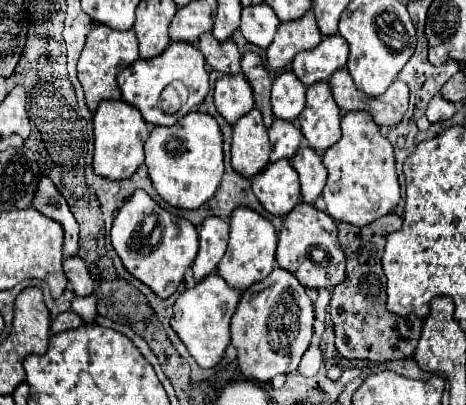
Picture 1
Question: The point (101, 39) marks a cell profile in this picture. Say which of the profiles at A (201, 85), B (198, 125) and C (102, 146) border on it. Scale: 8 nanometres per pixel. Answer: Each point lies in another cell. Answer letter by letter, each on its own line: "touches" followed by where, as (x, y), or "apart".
A: touches (119, 73)
B: apart
C: touches (106, 99)

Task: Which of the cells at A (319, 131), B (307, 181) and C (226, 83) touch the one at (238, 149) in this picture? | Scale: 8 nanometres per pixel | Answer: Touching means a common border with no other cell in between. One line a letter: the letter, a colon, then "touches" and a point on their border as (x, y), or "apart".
A: apart
B: apart
C: touches (242, 115)

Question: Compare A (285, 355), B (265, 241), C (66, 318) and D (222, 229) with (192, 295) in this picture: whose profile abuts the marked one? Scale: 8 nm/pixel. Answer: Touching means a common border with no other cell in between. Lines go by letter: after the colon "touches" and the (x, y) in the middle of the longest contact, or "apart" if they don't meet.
A: touches (232, 316)
B: touches (227, 283)
C: apart
D: touches (206, 276)

